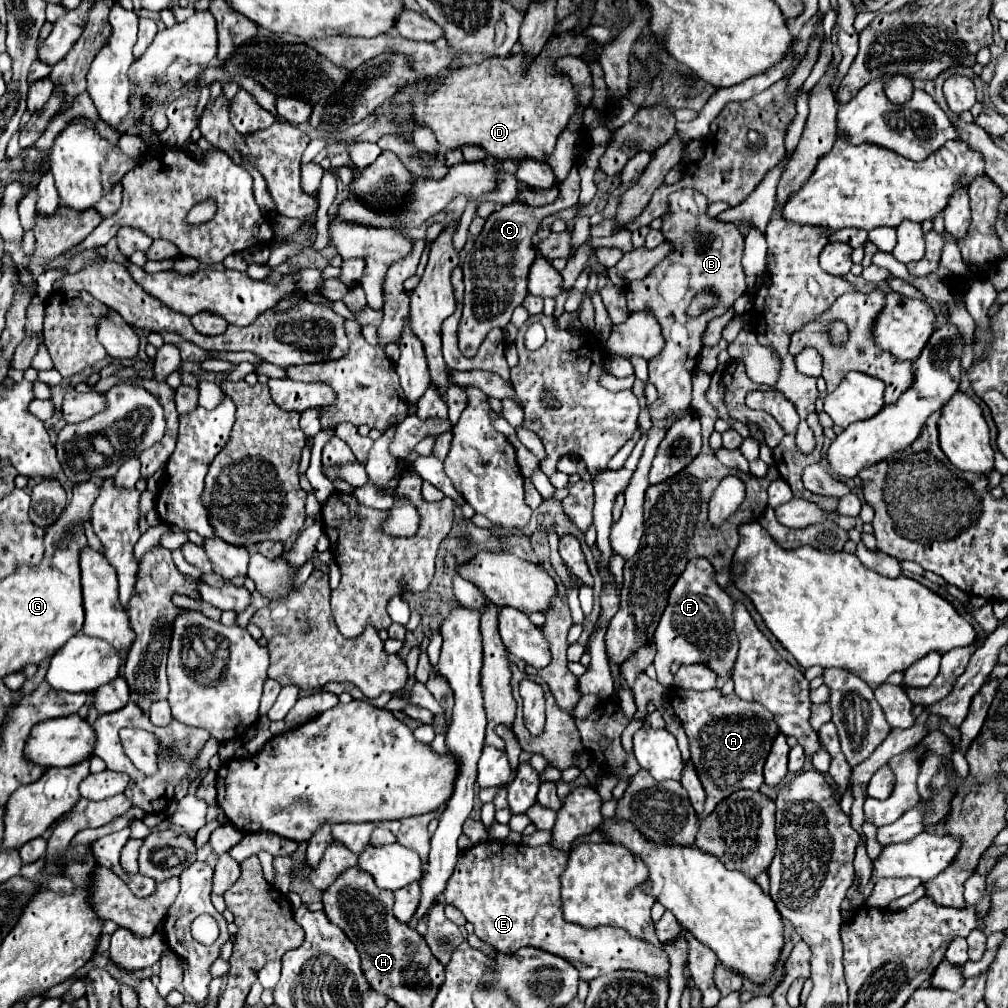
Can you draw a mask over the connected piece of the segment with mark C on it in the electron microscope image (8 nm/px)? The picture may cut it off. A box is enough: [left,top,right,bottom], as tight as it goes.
[459,164,580,358]

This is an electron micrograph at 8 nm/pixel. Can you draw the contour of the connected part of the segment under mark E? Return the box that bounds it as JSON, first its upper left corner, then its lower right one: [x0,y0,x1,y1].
[443,840,667,982]

